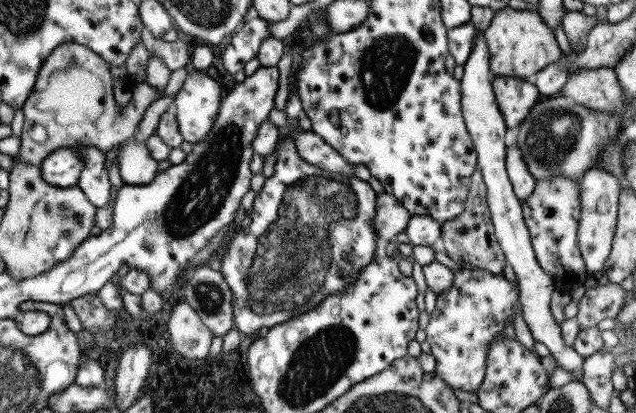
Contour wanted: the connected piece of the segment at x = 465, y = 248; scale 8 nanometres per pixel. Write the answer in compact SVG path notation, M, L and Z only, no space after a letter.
M477 166L470 175L470 184L468 184L468 192L463 205L462 214L452 220L445 221L442 227L446 250L448 250L450 258L461 268L477 268L502 274L502 268L506 264L505 256L500 250L493 231L485 183L481 179L481 172Z

